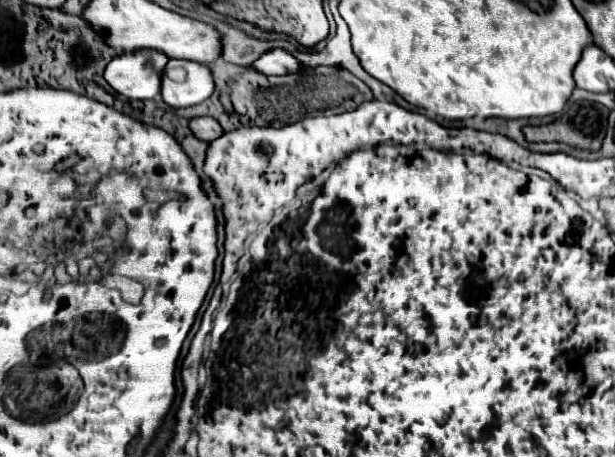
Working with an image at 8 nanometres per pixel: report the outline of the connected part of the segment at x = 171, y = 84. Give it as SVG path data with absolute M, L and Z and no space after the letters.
M170 60L166 70L172 70L172 68L186 70L186 80L176 82L176 80L170 80L166 74L162 76L162 98L168 106L188 108L212 96L214 78L206 64L192 62L192 60Z

